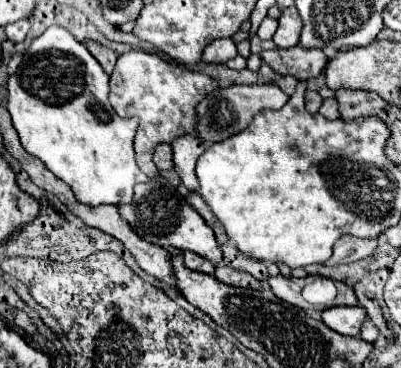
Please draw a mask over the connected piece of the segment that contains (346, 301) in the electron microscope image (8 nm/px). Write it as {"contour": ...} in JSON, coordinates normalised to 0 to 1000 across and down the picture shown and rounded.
{"contour":[[[838,766],[838,783],[843,783],[843,804],[833,810],[833,832],[888,832],[893,826],[888,799],[868,772]]]}

